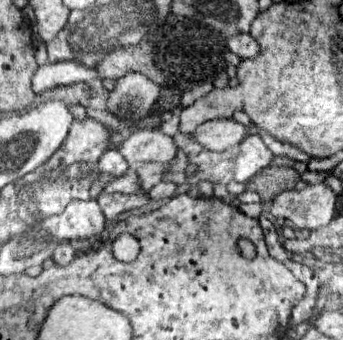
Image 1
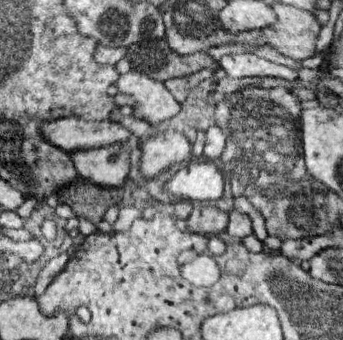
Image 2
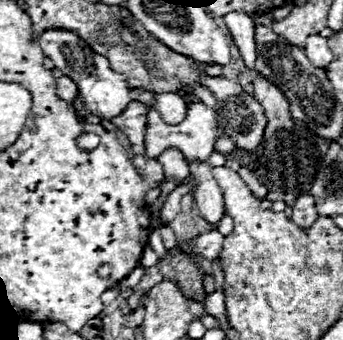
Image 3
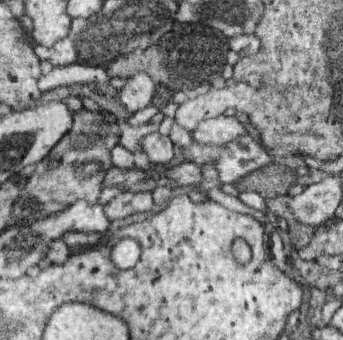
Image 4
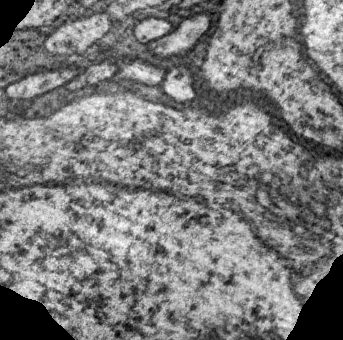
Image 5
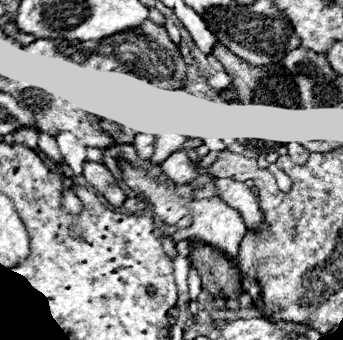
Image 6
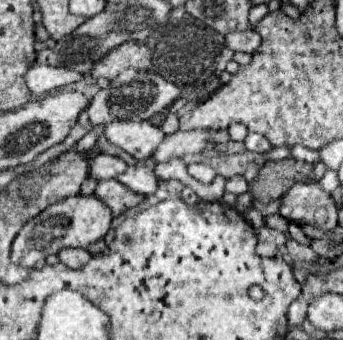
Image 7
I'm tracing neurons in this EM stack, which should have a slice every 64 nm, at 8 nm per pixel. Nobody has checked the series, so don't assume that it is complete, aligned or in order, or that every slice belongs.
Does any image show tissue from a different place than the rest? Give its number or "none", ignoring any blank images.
5

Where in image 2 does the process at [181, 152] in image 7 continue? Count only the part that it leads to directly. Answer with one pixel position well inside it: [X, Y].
[70, 134]

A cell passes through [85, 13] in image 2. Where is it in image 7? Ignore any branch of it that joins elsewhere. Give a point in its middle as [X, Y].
[224, 12]

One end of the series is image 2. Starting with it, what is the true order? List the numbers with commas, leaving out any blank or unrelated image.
2, 6, 4, 1, 3, 7

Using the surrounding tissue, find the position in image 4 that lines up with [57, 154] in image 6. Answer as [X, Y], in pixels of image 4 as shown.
[84, 233]

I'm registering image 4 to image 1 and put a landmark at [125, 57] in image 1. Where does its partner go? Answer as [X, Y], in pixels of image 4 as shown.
[131, 60]

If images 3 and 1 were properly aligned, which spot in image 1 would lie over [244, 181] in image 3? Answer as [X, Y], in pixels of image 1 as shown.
[200, 99]

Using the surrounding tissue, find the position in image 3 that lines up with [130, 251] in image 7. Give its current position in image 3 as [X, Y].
[84, 145]

